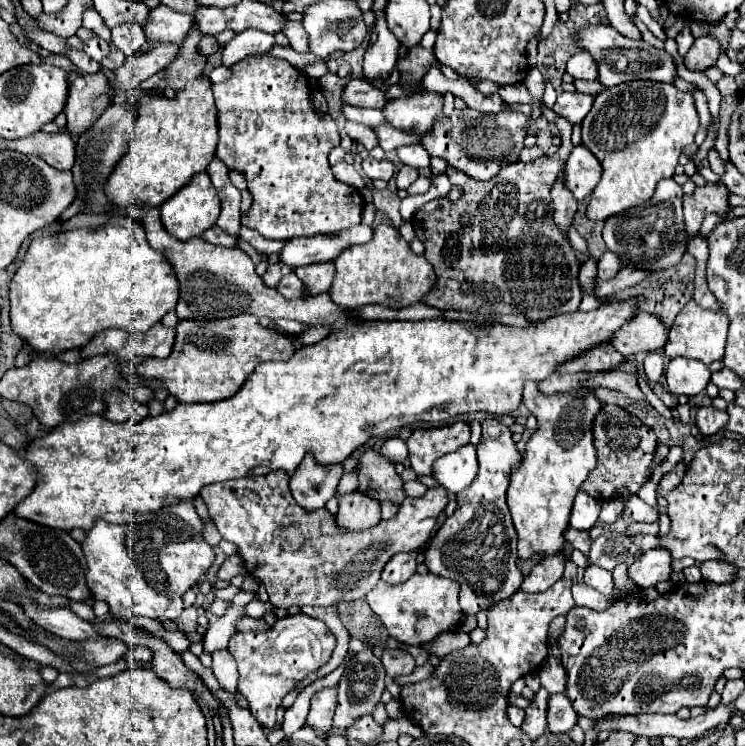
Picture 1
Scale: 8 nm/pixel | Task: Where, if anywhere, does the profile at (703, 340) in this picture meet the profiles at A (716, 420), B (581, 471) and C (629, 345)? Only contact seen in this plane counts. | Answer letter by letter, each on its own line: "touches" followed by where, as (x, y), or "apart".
A: apart
B: apart
C: touches (666, 341)

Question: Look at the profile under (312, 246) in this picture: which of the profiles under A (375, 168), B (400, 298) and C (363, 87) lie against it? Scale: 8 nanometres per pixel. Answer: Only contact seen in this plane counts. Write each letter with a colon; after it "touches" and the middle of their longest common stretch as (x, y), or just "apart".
A: apart
B: touches (355, 245)
C: apart

